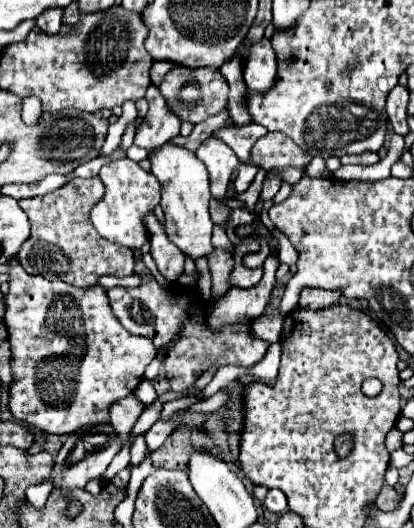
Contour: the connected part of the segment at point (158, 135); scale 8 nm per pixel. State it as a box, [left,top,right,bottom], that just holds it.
[135,84,181,150]

